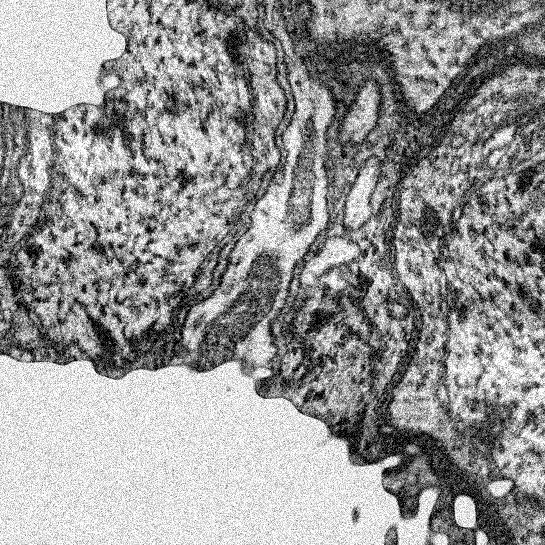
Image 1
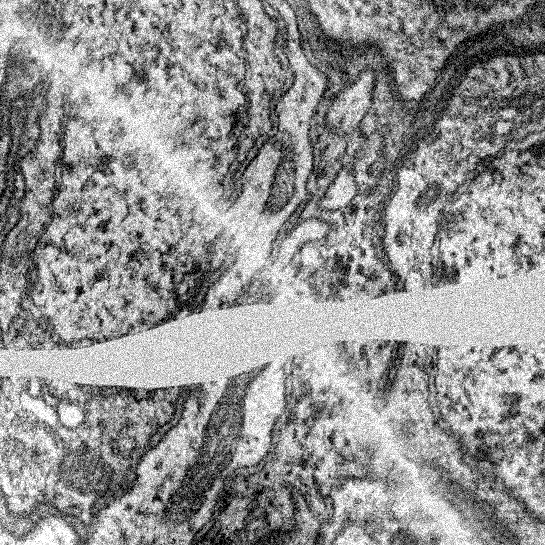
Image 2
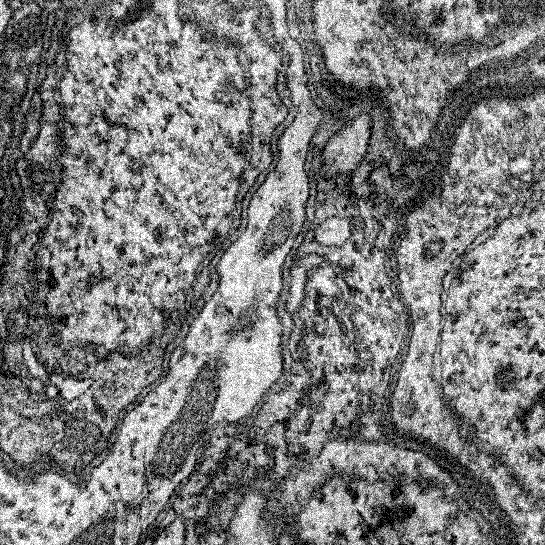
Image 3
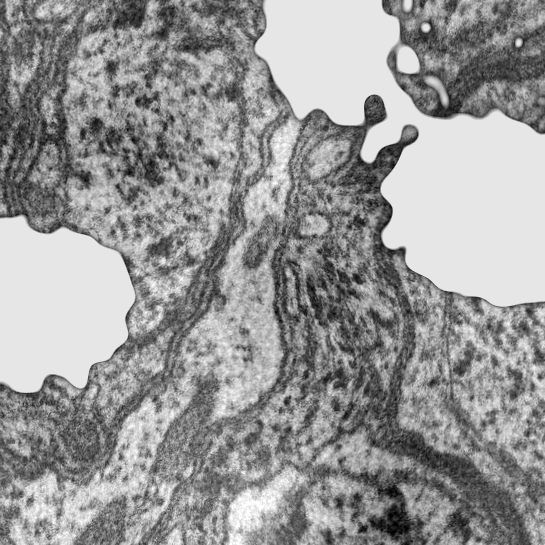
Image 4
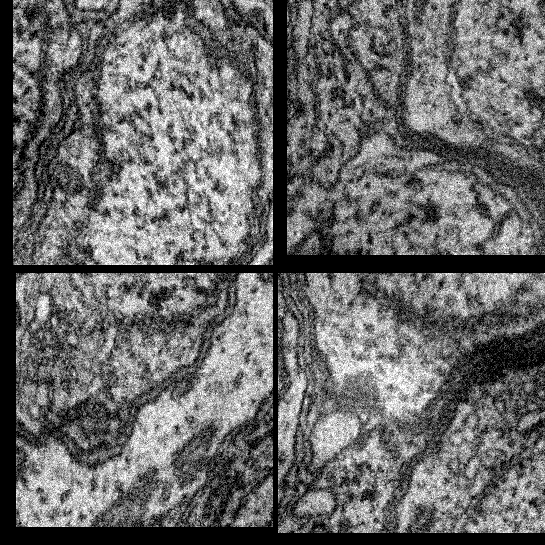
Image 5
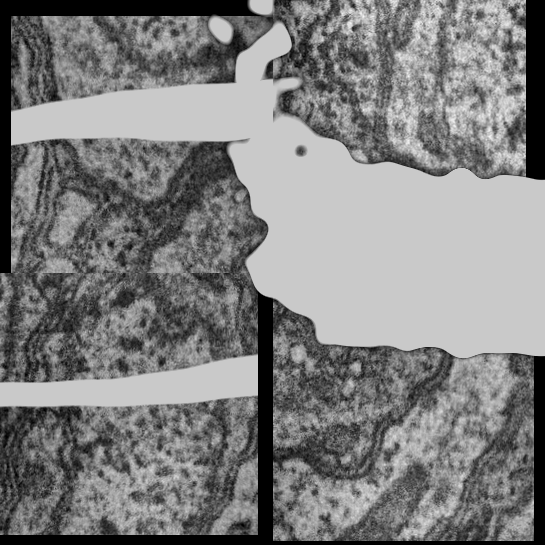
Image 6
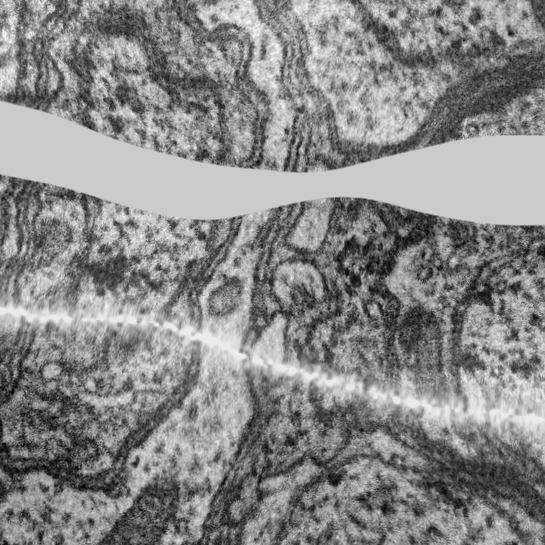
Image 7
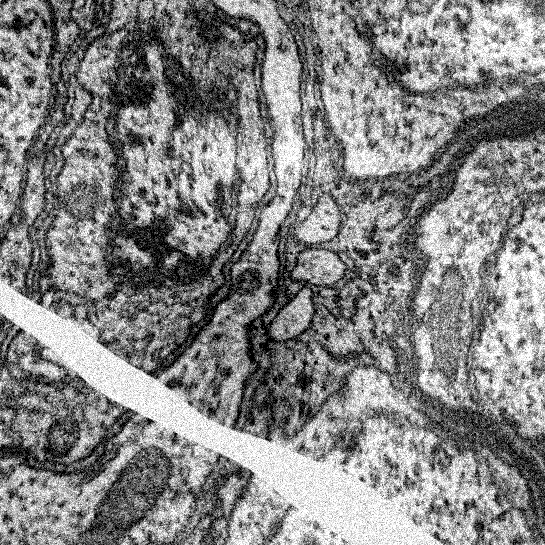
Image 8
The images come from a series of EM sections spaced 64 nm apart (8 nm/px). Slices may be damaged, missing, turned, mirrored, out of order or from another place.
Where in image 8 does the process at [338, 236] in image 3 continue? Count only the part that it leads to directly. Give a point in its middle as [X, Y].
[319, 267]

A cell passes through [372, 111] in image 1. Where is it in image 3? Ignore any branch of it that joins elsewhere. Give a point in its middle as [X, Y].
[345, 150]

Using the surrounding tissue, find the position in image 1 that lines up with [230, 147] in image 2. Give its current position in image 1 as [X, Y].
[238, 190]

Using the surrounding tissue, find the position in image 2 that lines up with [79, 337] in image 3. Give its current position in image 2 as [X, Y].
[85, 329]

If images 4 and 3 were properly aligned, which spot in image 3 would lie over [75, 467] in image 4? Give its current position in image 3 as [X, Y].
[73, 461]

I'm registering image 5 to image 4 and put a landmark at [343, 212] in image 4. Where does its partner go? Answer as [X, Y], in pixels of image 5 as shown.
[358, 483]

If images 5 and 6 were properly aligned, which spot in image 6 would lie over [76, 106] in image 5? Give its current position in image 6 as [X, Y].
[38, 367]

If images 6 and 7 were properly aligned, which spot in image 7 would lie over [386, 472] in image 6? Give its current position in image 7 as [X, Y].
[132, 491]

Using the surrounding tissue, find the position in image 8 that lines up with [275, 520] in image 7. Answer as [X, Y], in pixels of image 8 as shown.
[268, 524]

